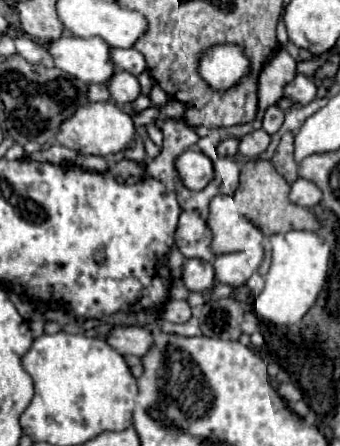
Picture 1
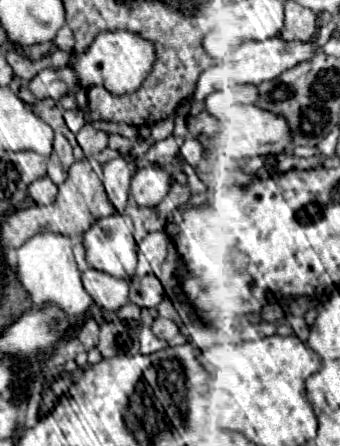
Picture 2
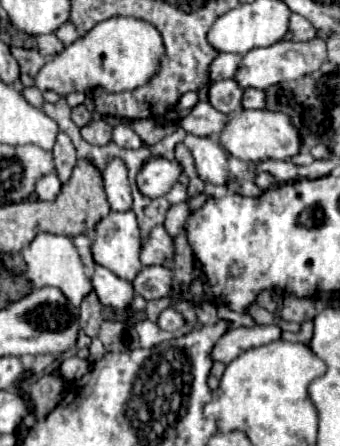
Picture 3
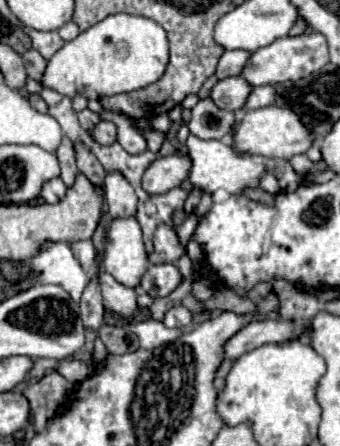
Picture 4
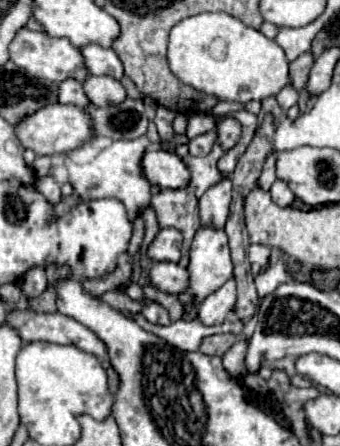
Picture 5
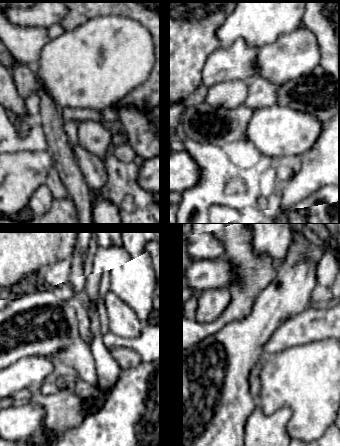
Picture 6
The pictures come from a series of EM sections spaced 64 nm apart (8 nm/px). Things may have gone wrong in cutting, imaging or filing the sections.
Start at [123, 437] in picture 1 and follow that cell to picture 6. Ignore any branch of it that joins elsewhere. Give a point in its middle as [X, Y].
[267, 437]

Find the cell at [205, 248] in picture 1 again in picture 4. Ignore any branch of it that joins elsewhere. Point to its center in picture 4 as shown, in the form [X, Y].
[168, 249]

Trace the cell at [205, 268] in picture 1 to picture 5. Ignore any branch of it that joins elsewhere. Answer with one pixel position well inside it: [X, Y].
[169, 278]

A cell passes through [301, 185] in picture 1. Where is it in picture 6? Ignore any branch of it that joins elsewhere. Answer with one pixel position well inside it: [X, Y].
[40, 203]

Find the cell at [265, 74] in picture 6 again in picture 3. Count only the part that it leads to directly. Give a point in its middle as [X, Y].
[285, 61]

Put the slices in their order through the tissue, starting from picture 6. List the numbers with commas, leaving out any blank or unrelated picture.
6, 5, 4, 3, 2, 1

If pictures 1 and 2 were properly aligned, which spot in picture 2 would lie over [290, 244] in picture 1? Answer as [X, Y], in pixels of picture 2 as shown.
[51, 240]

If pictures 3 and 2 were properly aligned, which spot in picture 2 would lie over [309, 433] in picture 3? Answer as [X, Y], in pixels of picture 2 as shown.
[309, 426]

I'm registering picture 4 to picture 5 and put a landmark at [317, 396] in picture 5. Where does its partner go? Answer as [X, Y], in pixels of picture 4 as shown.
[22, 396]

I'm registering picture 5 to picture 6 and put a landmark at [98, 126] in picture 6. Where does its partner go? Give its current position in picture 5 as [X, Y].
[220, 122]

